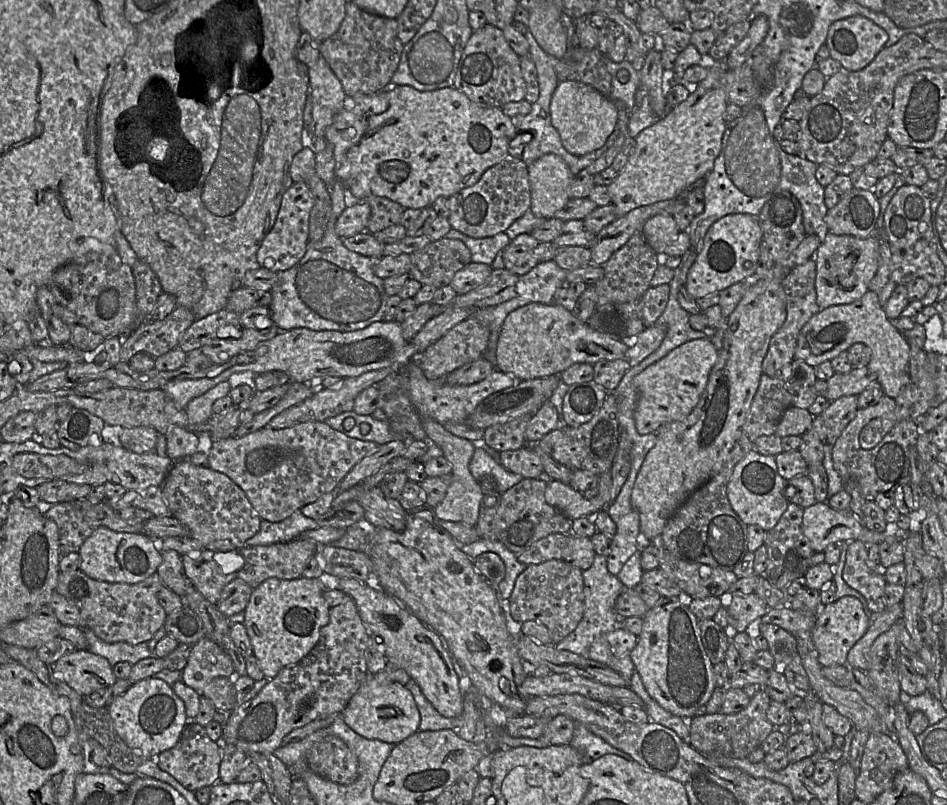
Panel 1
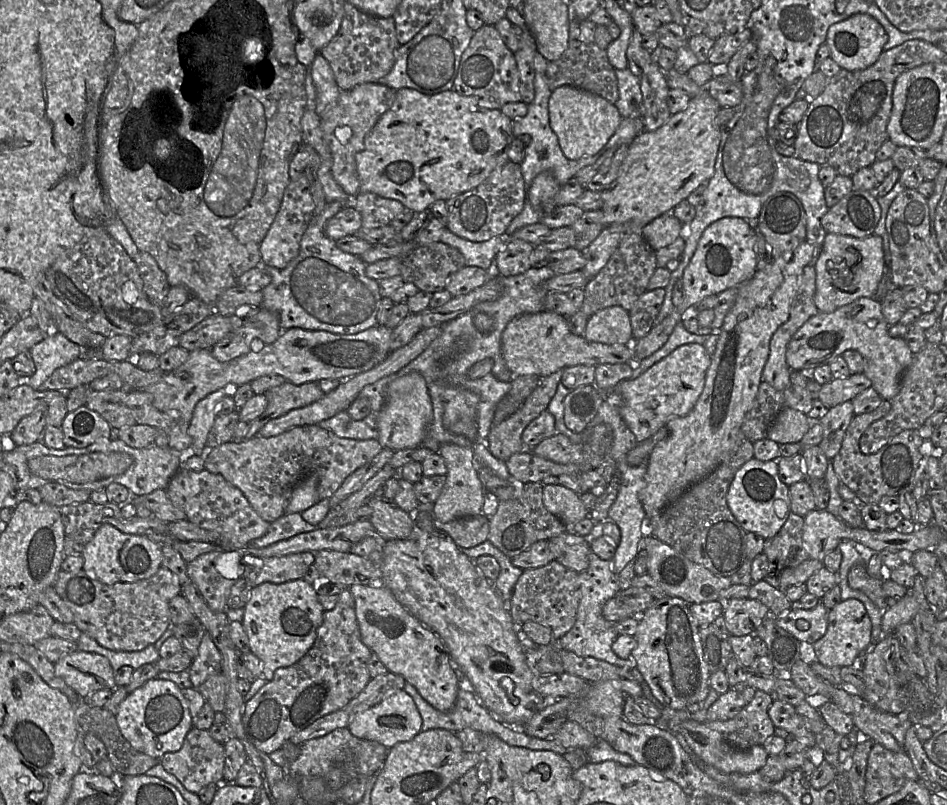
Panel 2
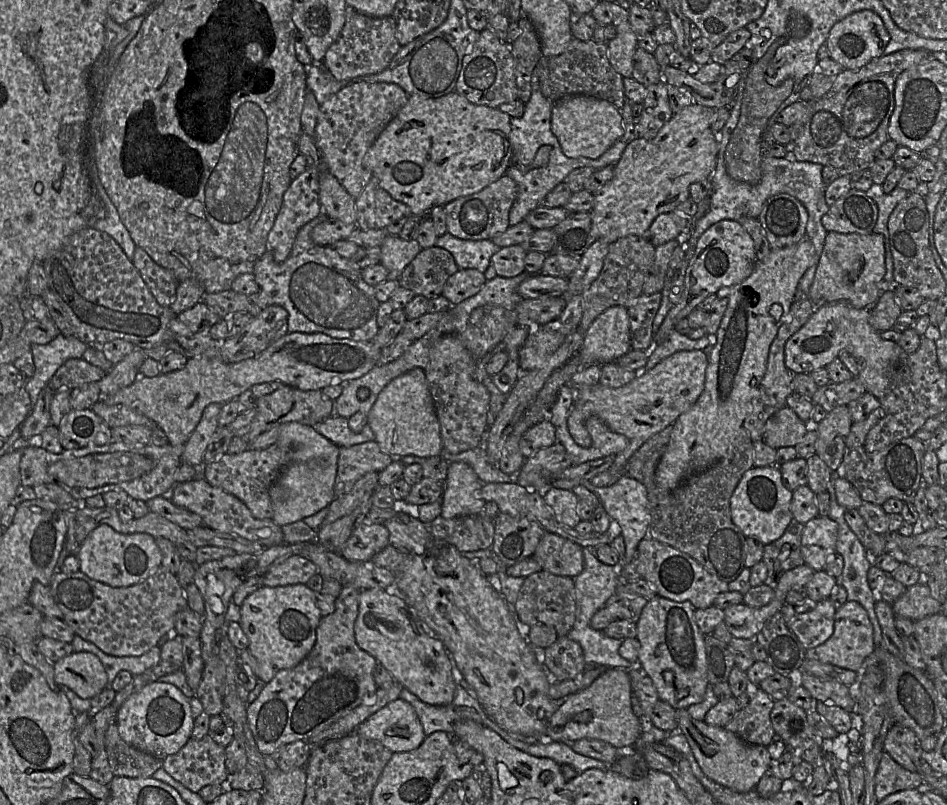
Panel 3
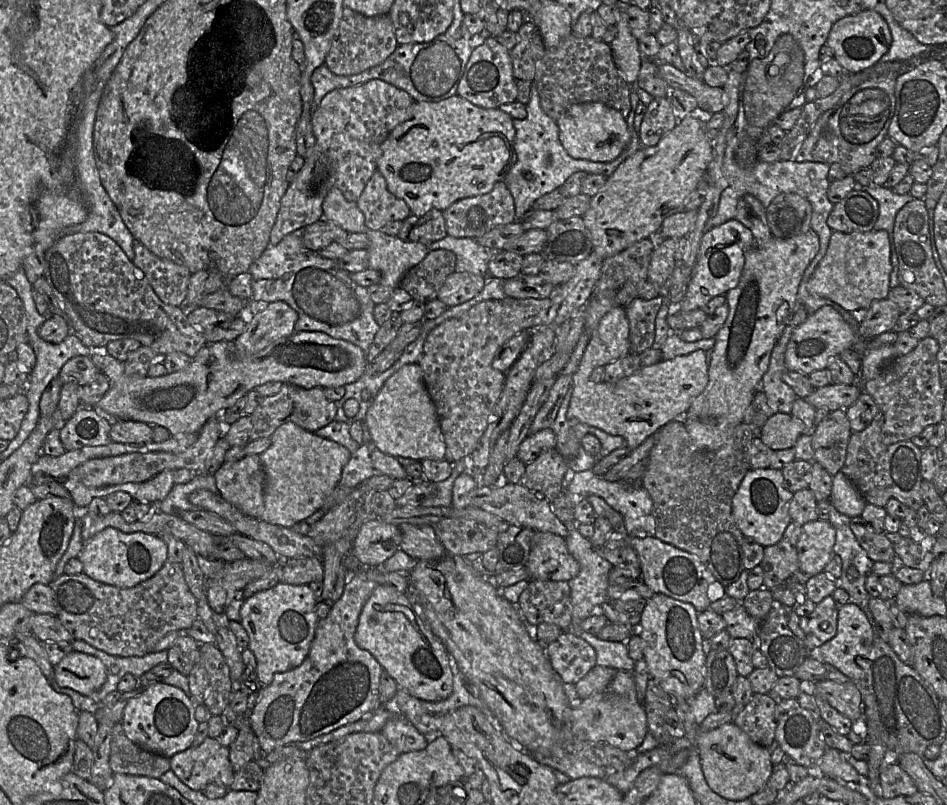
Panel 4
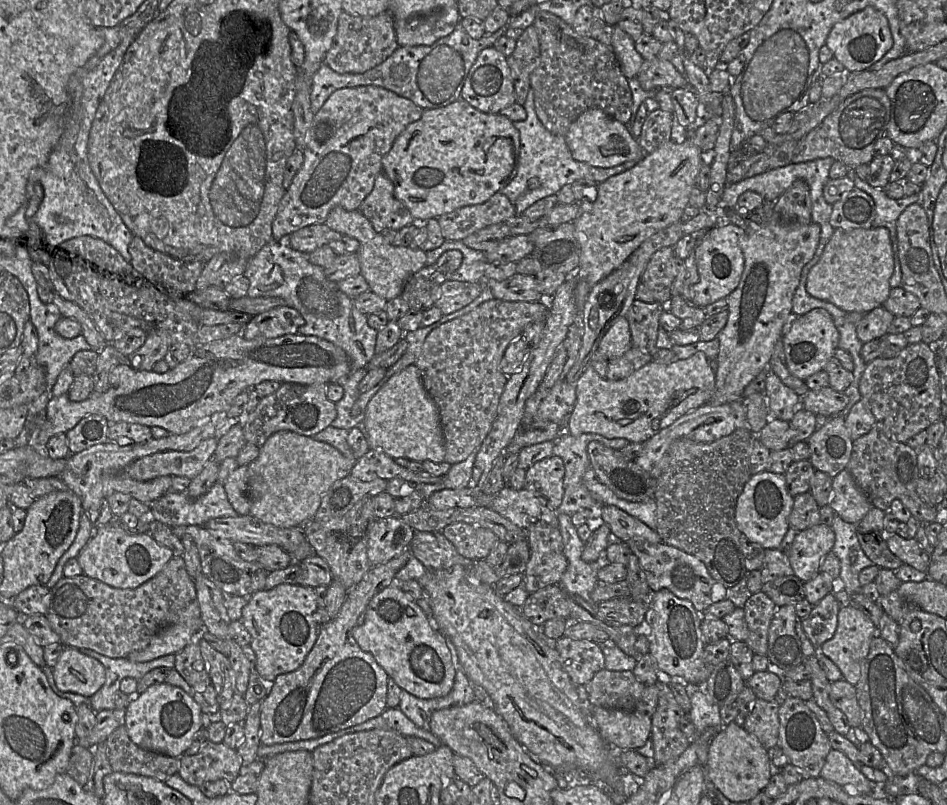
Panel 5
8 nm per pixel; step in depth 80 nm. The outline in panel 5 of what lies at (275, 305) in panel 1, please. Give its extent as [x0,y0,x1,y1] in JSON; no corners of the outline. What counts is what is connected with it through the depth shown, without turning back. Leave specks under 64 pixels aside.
[244,235,378,371]

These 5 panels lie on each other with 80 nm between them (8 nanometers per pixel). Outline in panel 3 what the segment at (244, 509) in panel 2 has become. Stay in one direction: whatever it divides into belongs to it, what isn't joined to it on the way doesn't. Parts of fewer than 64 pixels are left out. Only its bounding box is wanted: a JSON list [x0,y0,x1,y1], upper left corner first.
[168,476,285,547]

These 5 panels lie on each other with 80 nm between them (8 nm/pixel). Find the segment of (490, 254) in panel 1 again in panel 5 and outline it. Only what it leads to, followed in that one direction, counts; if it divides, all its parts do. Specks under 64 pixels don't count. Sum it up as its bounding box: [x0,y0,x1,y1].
[426,240,487,282]

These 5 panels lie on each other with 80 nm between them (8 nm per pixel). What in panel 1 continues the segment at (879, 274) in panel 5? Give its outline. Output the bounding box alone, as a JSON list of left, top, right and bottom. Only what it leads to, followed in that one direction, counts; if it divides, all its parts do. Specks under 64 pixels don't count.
[815,232,879,309]

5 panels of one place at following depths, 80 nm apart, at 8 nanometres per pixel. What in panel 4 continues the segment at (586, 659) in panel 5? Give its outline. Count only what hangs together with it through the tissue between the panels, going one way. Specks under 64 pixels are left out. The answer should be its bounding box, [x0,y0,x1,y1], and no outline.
[545,631,596,685]

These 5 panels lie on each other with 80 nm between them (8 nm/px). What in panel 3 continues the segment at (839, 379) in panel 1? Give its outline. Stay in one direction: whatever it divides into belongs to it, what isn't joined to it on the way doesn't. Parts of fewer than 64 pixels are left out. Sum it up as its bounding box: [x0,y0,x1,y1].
[812,377,865,412]

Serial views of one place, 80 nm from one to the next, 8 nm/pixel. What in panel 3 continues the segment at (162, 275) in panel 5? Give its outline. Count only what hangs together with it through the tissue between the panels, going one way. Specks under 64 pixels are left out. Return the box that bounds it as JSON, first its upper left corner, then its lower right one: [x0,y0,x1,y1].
[132,246,179,307]

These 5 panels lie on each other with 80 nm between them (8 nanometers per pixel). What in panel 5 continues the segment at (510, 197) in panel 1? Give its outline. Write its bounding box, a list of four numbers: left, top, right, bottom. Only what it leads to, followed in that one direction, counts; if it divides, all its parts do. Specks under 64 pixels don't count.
[438,191,516,240]

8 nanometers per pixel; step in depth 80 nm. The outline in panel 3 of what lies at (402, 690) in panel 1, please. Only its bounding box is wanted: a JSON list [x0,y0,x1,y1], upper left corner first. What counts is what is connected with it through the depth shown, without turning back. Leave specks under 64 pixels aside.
[353,698,426,753]

